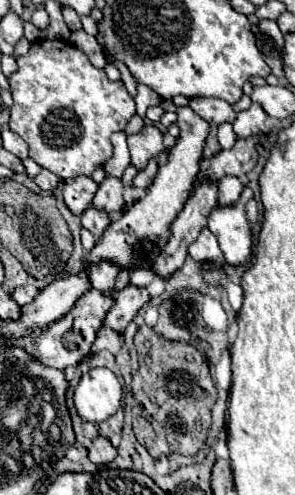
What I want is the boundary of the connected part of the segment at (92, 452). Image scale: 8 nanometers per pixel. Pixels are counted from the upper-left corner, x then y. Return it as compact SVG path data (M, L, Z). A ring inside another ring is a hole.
M96 437L92 439L92 445L88 449L88 459L96 465L104 465L110 463L116 457L116 449L112 447L112 443L104 437Z

